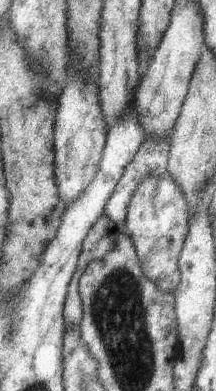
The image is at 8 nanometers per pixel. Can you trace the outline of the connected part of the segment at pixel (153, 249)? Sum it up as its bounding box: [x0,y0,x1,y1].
[123,170,189,293]

